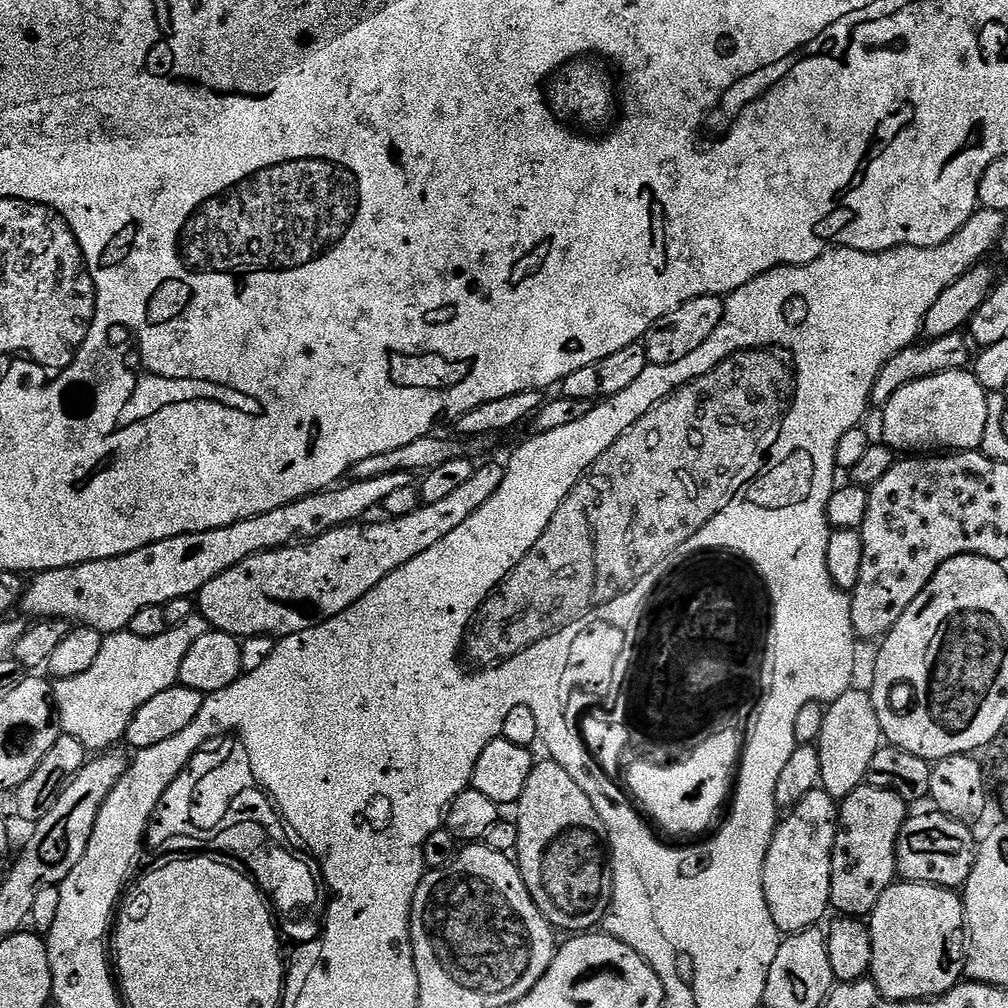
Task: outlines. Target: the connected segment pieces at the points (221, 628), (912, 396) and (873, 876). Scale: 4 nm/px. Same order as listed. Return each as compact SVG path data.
M481 463L460 489L438 502L421 503L410 514L383 518L377 524L347 524L307 542L254 554L202 586L198 593L199 615L206 617L215 631L237 638L283 638L310 630L354 606L382 578L406 566L410 558L418 558L422 550L430 550L446 534L462 526L502 486L504 470L503 463Z
M960 369L944 371L942 374L927 376L914 383L908 383L891 396L890 402L883 405L882 436L883 443L889 448L902 452L910 450L912 454L932 454L949 451L977 451L986 430L988 393L978 382L973 371Z
M867 782L858 785L845 800L839 801L840 817L836 823L834 850L830 862L830 905L842 916L857 918L871 917L874 906L878 906L878 898L886 894L886 890L897 879L896 843L900 837L902 826L910 815L909 801L898 798L890 790L882 790Z

